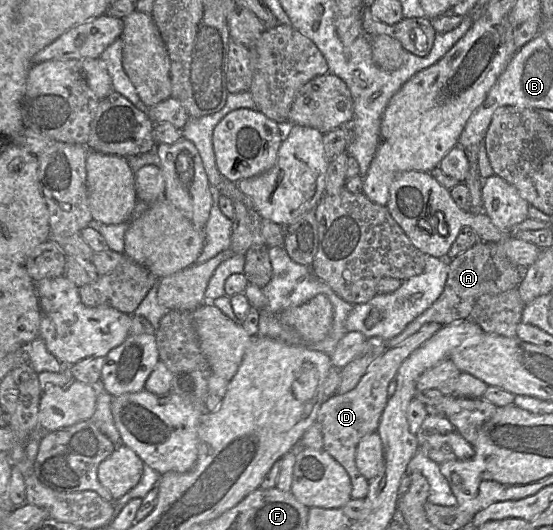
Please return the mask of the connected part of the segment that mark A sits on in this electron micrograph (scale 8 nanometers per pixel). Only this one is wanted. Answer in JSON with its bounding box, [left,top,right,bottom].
[386,241,525,348]

